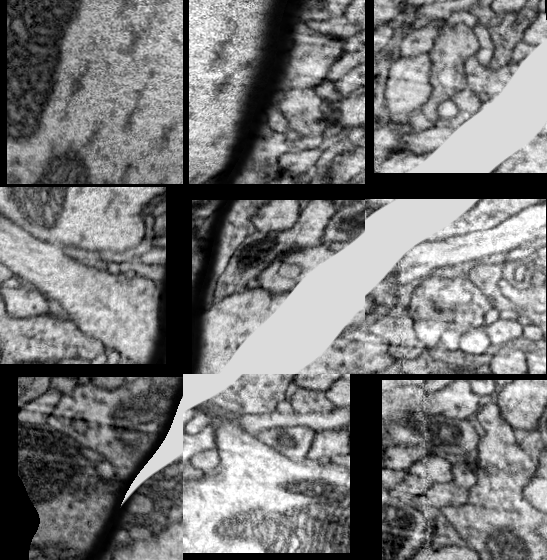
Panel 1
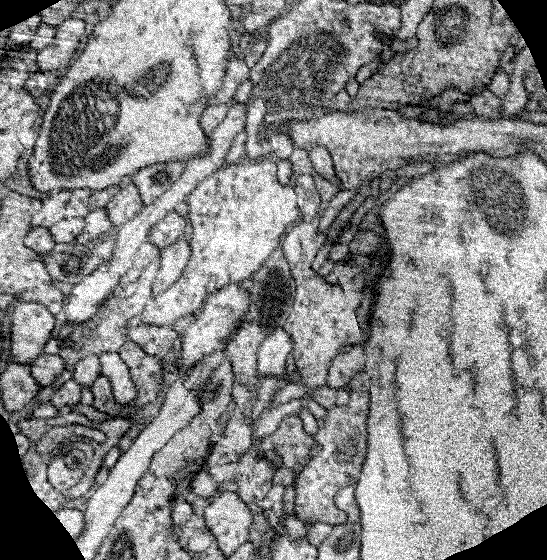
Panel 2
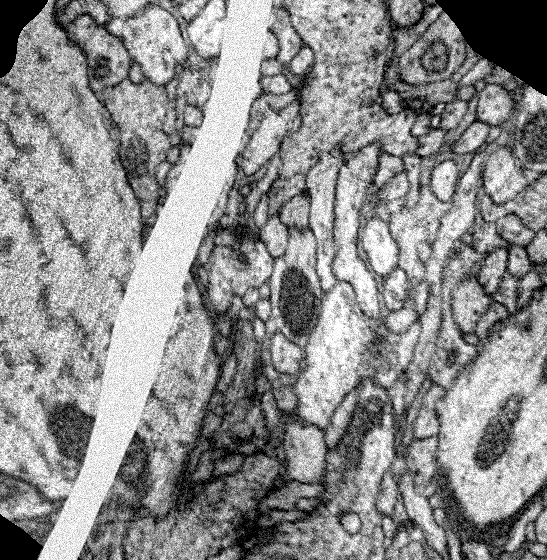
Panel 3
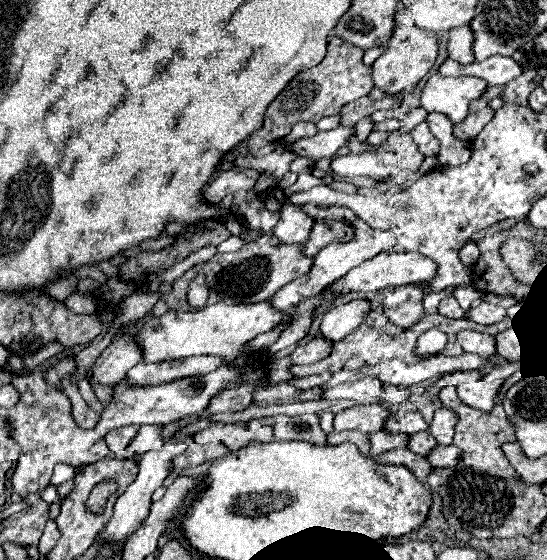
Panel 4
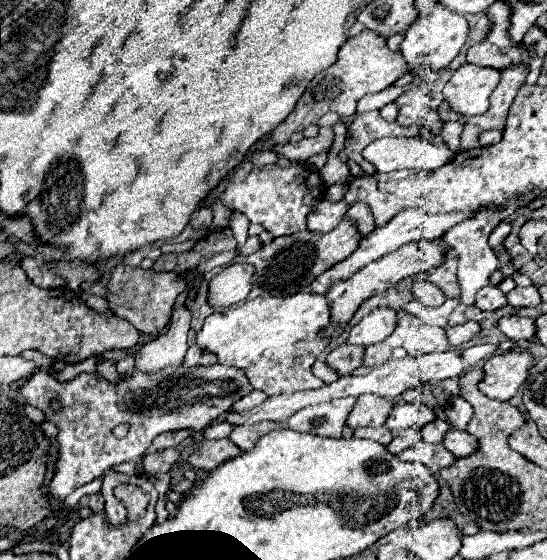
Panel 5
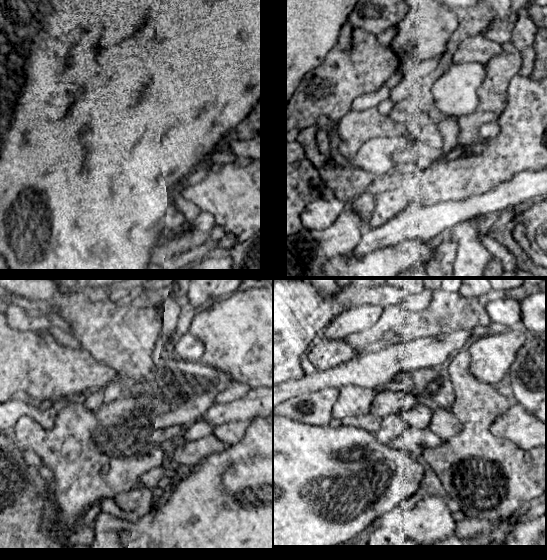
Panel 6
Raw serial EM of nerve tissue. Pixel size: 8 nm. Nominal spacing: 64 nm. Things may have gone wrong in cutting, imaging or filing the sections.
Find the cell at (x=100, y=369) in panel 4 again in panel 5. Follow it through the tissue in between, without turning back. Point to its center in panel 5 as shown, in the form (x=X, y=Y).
(x=170, y=349)

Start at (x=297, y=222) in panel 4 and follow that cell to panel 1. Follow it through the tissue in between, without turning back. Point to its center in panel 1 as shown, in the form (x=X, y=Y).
(x=282, y=214)

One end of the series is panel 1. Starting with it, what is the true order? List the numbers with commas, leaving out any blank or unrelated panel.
1, 2, 6, 5, 3, 4

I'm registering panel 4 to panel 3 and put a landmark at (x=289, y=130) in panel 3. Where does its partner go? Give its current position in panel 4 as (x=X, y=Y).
(x=393, y=180)

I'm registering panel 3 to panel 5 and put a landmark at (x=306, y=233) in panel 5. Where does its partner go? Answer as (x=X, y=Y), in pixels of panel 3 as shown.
(x=278, y=261)

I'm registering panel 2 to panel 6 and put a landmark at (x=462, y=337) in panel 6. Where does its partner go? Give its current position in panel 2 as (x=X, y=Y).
(x=70, y=323)

